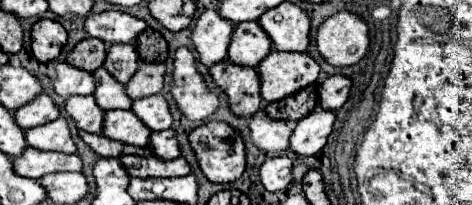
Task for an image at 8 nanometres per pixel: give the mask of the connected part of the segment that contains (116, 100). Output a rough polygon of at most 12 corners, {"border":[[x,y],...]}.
{"border":[[104,68],[96,78],[94,98],[102,110],[130,110],[124,84]]}

